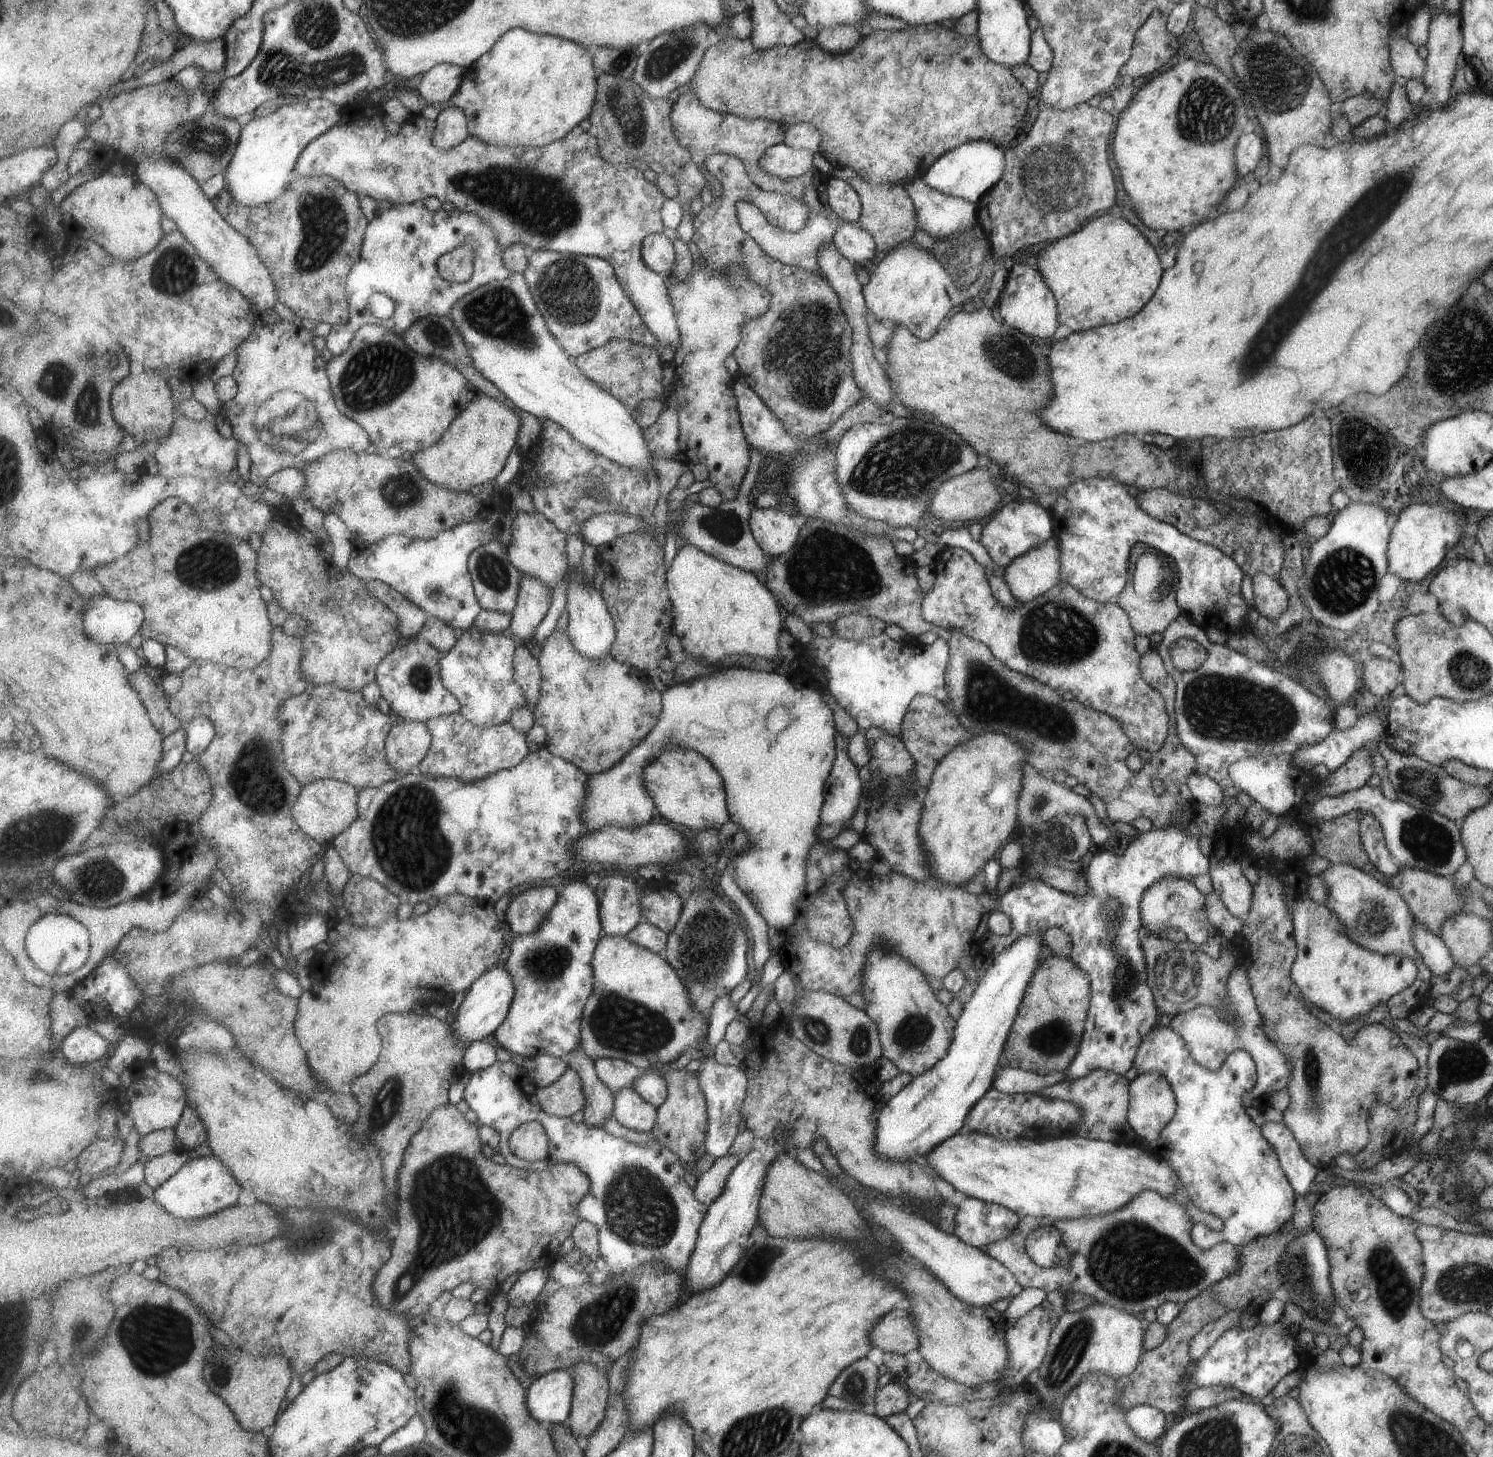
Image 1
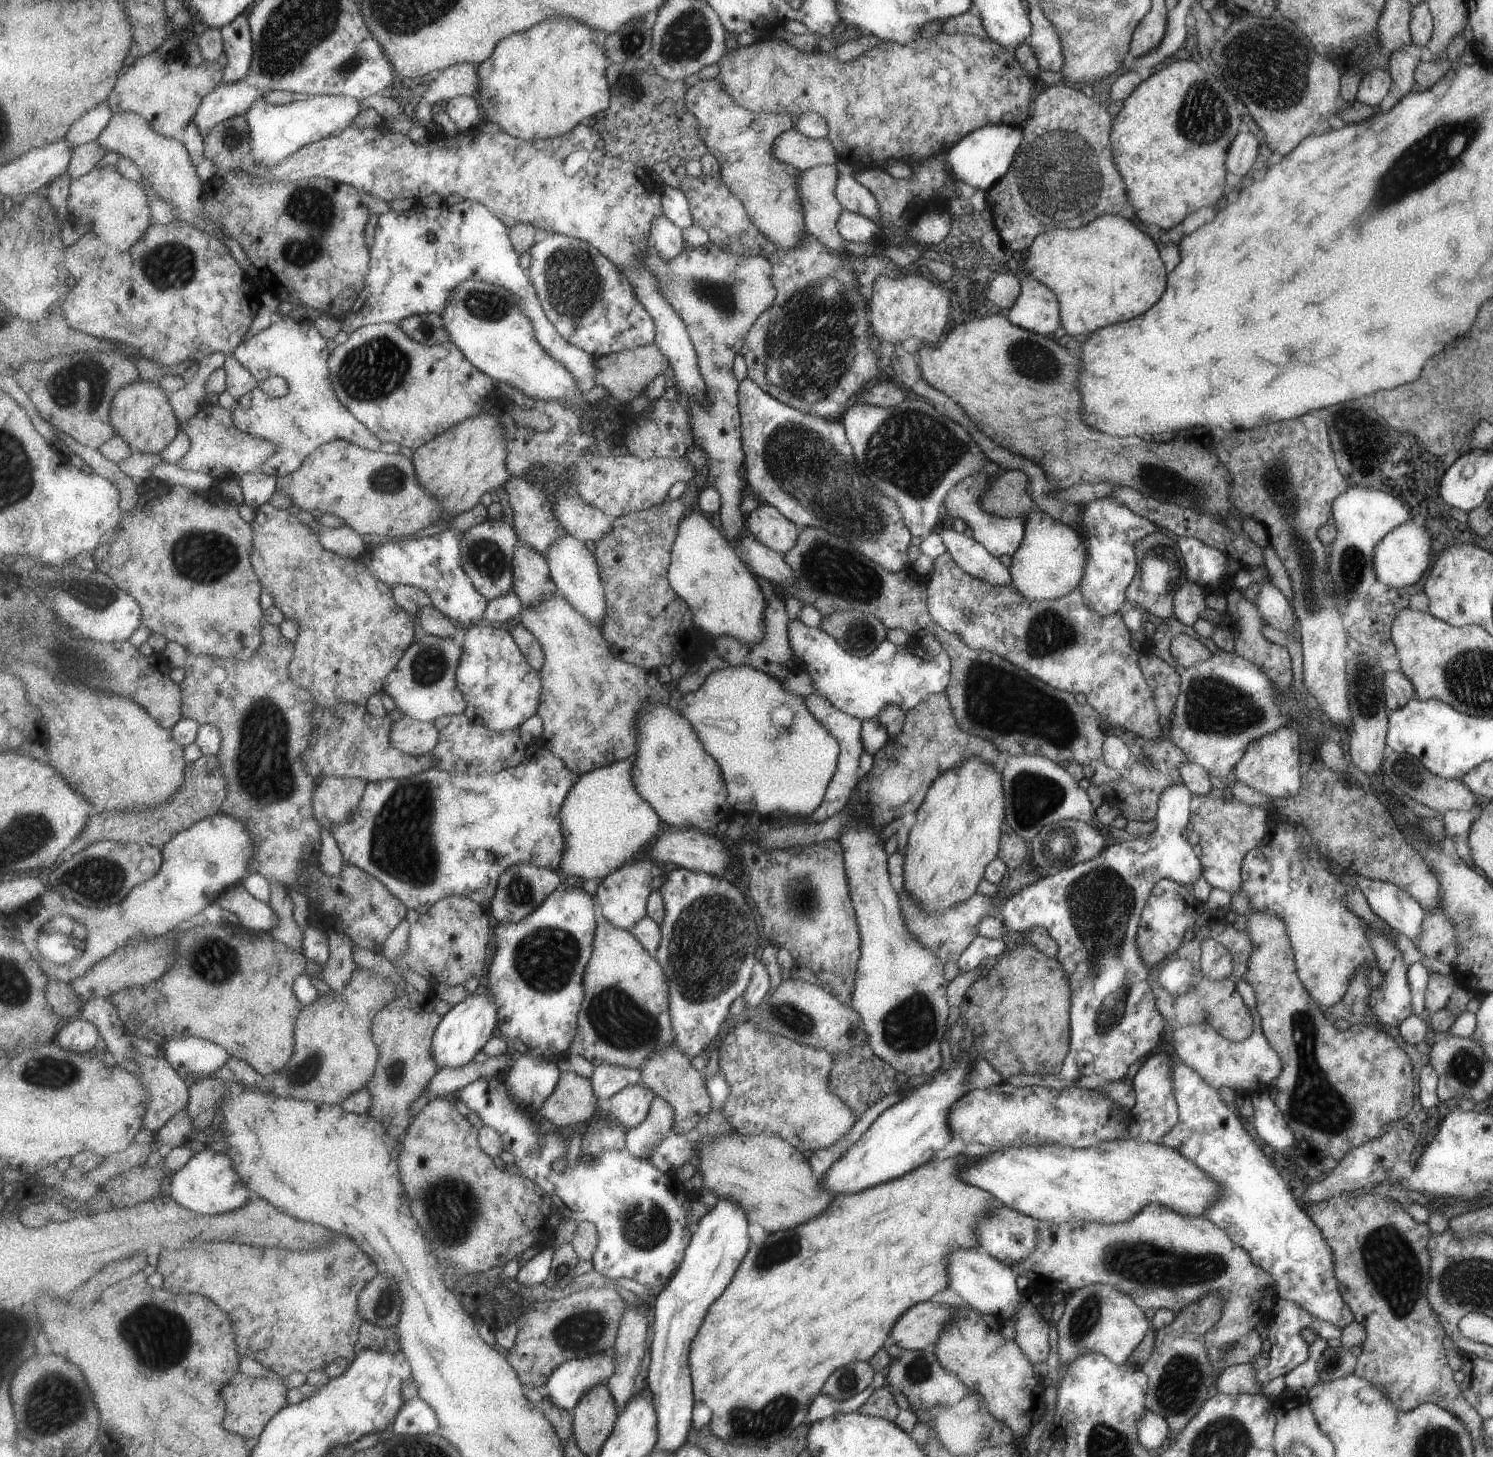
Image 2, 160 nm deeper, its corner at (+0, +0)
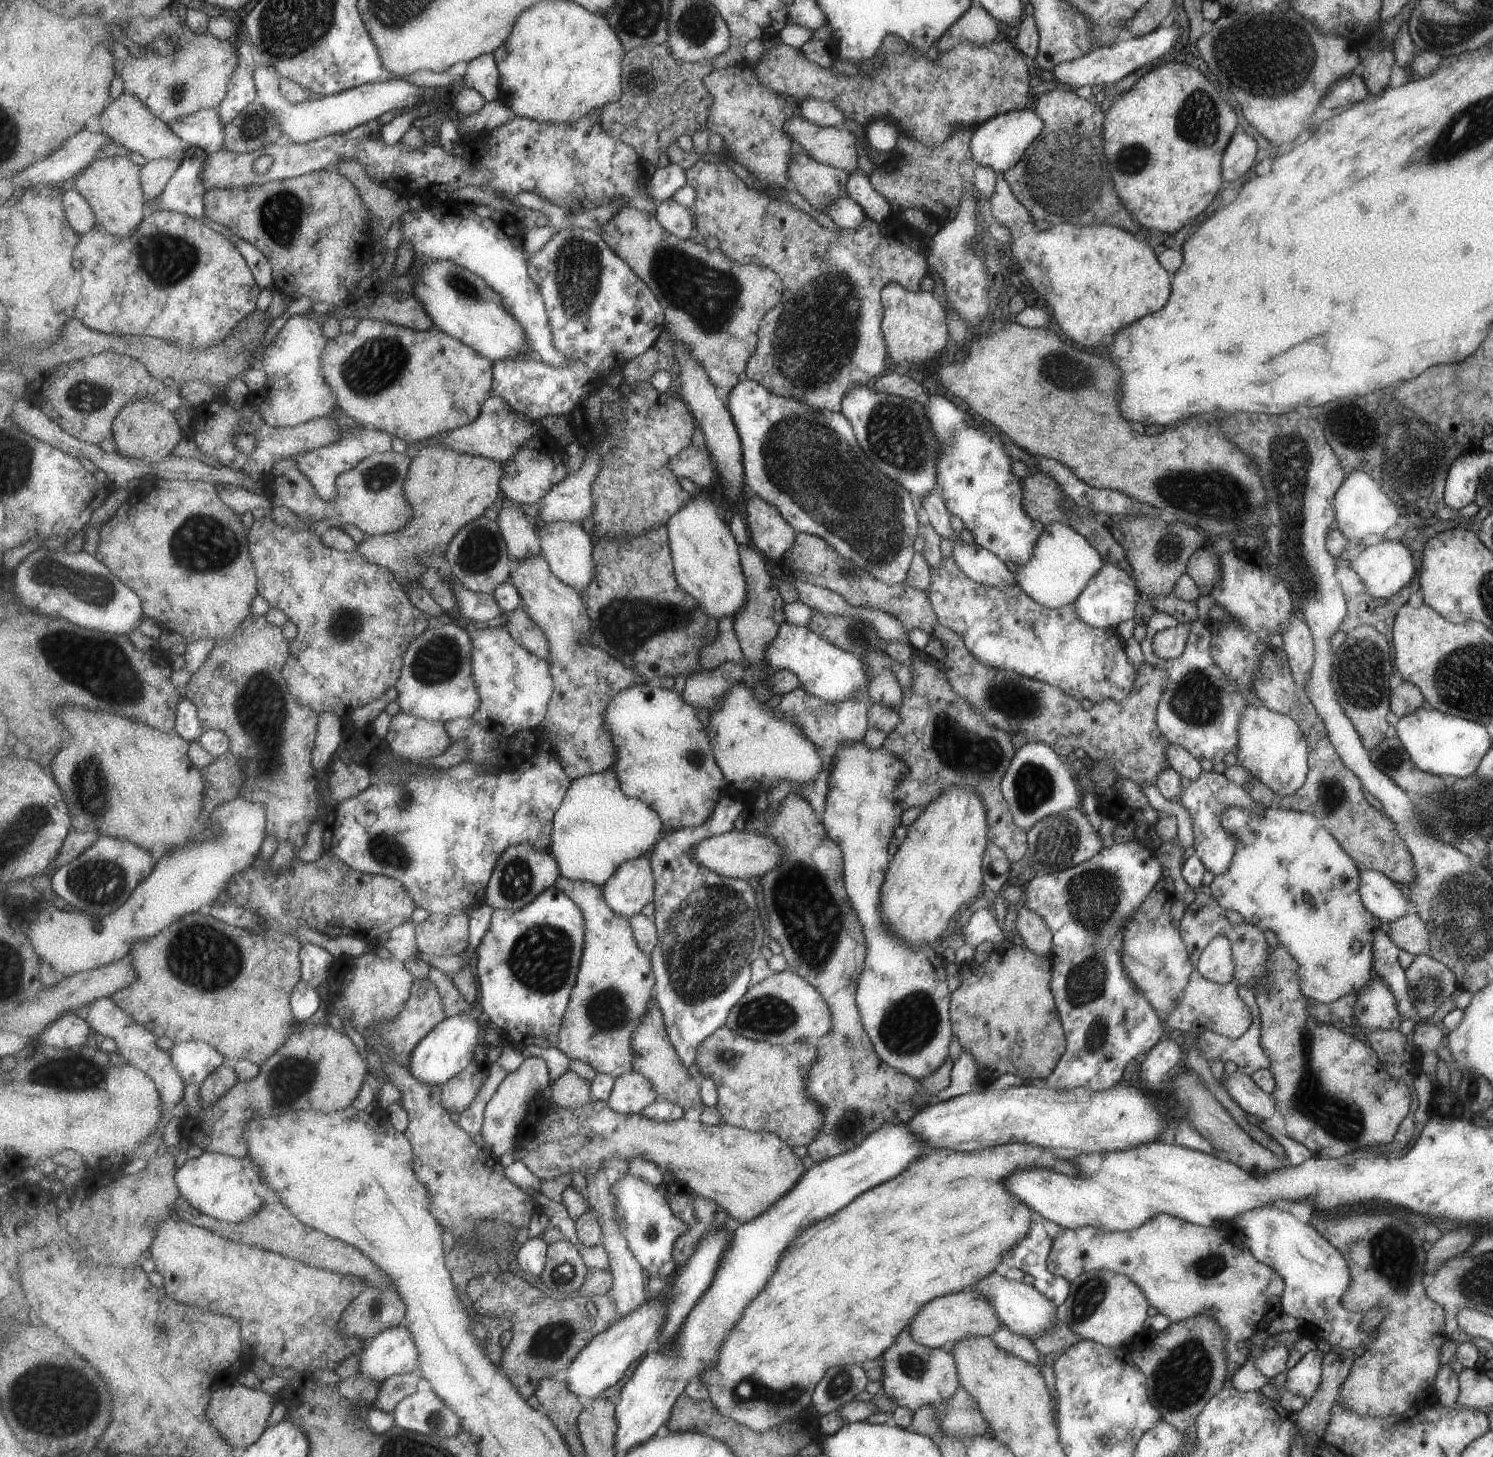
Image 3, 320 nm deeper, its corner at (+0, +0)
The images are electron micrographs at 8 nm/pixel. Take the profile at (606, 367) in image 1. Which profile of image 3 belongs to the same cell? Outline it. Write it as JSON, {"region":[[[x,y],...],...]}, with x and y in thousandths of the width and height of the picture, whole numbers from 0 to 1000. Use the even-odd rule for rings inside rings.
{"region":[[[437,238],[429,244],[423,246],[419,251],[416,251],[418,258],[417,262],[420,264],[432,264],[440,255],[449,255],[454,253],[453,246],[448,243],[444,243],[441,239]]]}

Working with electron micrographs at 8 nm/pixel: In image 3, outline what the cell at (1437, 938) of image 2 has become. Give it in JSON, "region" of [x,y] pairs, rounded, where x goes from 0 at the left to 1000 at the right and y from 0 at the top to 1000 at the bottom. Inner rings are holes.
{"region":[[[945,625],[942,627],[942,629],[936,630],[934,633],[930,634],[929,642],[938,652],[946,656],[957,655],[957,638],[950,627]]]}

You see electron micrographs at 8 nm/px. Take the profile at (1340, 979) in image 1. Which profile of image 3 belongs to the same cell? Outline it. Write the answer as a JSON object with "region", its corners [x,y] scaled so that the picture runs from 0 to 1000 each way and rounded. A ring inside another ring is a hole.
{"region":[[[826,554],[820,556],[818,565],[820,570],[829,574],[829,579],[823,597],[818,601],[813,601],[807,609],[815,620],[820,625],[830,627],[833,633],[845,639],[851,638],[856,648],[870,662],[869,672],[876,686],[891,689],[902,682],[910,682],[912,677],[916,676],[919,671],[920,657],[918,649],[924,631],[914,623],[910,596],[891,571],[873,556],[869,557],[857,554],[847,554],[843,560]]]}

